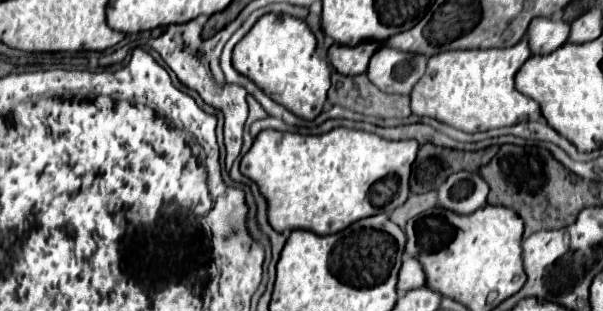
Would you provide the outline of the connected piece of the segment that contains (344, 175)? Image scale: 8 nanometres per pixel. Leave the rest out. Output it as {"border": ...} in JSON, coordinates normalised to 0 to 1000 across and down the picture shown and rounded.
{"border":[[[554,412],[527,437],[501,437],[484,424],[434,418],[398,521],[398,553],[421,579],[431,617],[444,643],[444,701],[458,746],[478,752],[484,740],[514,740],[521,752],[557,752],[574,727],[620,695],[627,682],[650,688],[660,662],[677,643],[680,624],[680,553],[687,508],[697,482],[690,450],[637,450],[604,418]]]}

